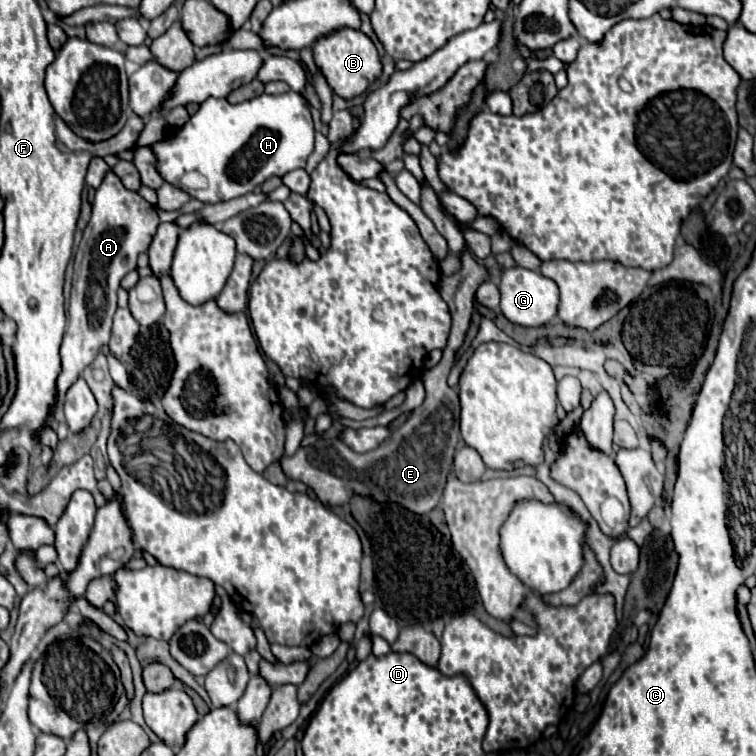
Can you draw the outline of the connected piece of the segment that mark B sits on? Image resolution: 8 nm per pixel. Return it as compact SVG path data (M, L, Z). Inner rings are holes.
M352 28L334 30L314 42L312 54L314 54L314 62L320 70L320 74L326 78L328 86L334 90L334 94L338 94L344 100L350 100L350 98L362 94L372 84L372 80L376 80L382 74L382 64L380 64L376 48L374 48L372 40L366 34L362 34L360 30L352 30Z

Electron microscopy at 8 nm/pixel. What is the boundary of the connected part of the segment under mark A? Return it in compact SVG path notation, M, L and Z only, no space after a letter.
M108 172L96 200L92 204L92 218L84 230L82 242L74 256L74 282L68 308L68 328L62 341L62 374L58 376L58 404L62 406L64 394L80 376L80 372L94 360L110 340L112 316L116 312L116 292L120 280L136 268L136 258L142 250L148 250L156 228L160 224L158 210L148 204L138 192L130 192L122 186L114 172Z

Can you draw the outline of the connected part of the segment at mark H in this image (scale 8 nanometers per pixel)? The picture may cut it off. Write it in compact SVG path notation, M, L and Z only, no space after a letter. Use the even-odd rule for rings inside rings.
M286 92L274 96L262 94L254 100L246 100L240 104L230 104L226 98L210 96L206 102L200 104L198 112L190 116L190 120L182 128L168 132L160 142L154 142L150 148L158 160L156 168L164 178L164 182L180 188L182 184L180 178L184 174L198 172L200 176L204 176L206 188L182 188L182 190L204 204L216 204L252 192L270 176L284 176L292 170L304 168L306 158L314 150L314 124L308 110L308 102L298 92Z

